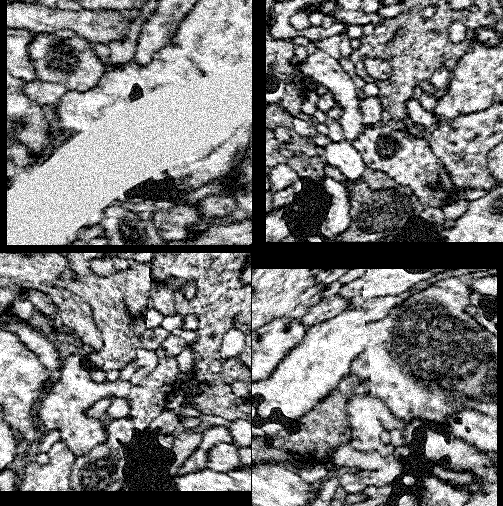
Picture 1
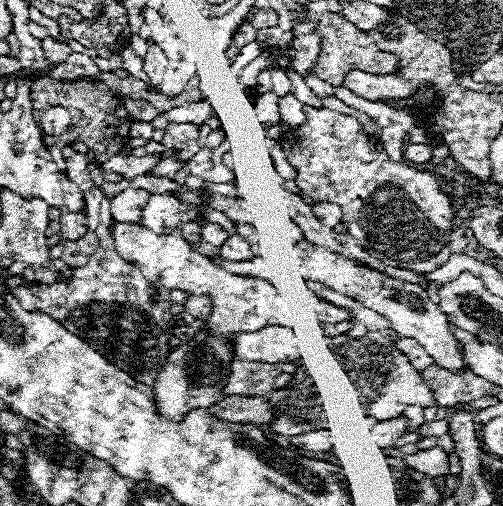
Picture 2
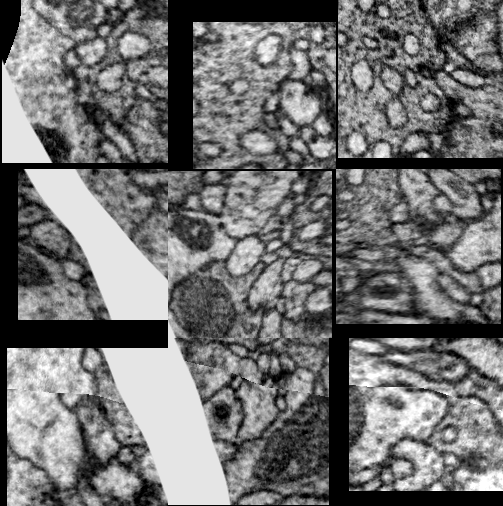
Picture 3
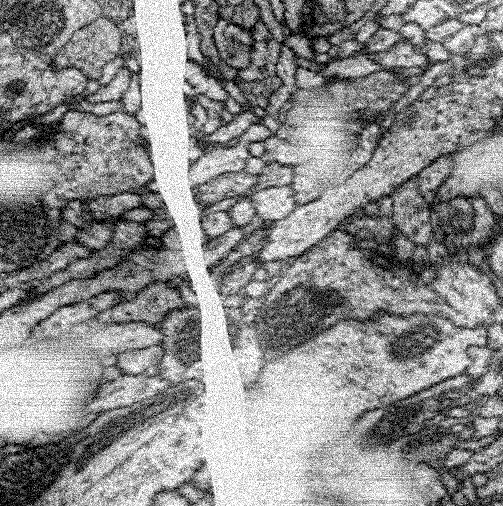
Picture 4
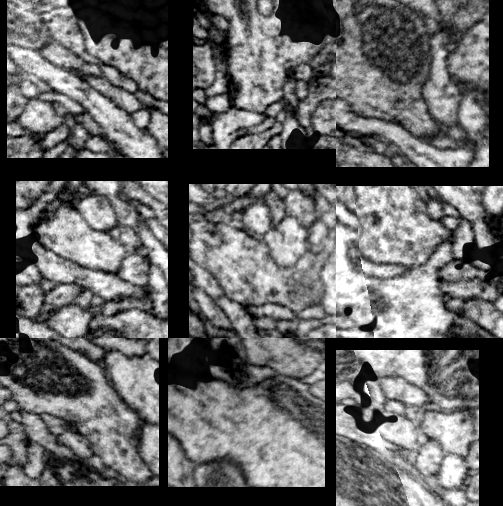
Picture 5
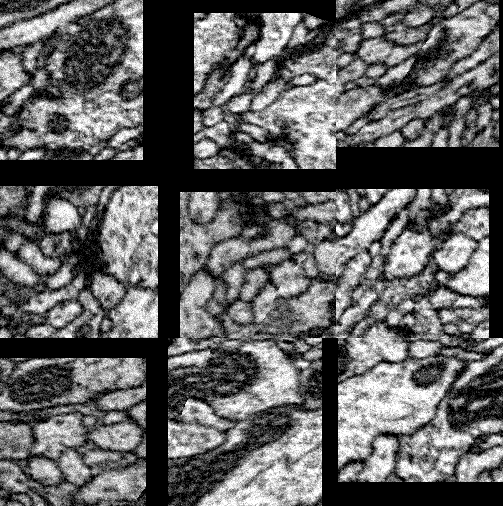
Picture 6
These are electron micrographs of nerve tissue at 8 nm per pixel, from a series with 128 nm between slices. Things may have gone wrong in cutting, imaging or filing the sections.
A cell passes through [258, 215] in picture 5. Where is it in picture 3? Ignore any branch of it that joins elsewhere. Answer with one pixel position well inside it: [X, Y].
[247, 253]

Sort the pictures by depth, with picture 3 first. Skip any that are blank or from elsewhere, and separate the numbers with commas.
3, 1, 2, 4, 6, 5

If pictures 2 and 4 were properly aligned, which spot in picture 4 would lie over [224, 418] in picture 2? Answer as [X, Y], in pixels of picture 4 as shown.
[168, 396]

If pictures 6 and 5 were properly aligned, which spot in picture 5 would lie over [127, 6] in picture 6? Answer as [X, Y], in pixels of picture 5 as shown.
[363, 1]

